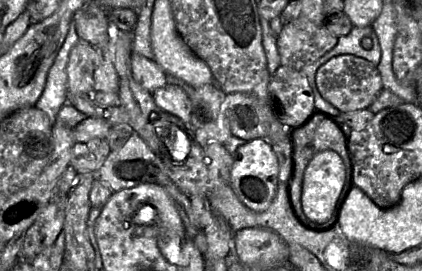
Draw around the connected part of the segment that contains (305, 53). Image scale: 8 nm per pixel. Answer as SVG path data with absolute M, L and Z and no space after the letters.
M304 17L285 23L276 36L281 65L301 70L318 60L337 44L338 37L325 25L316 25Z

